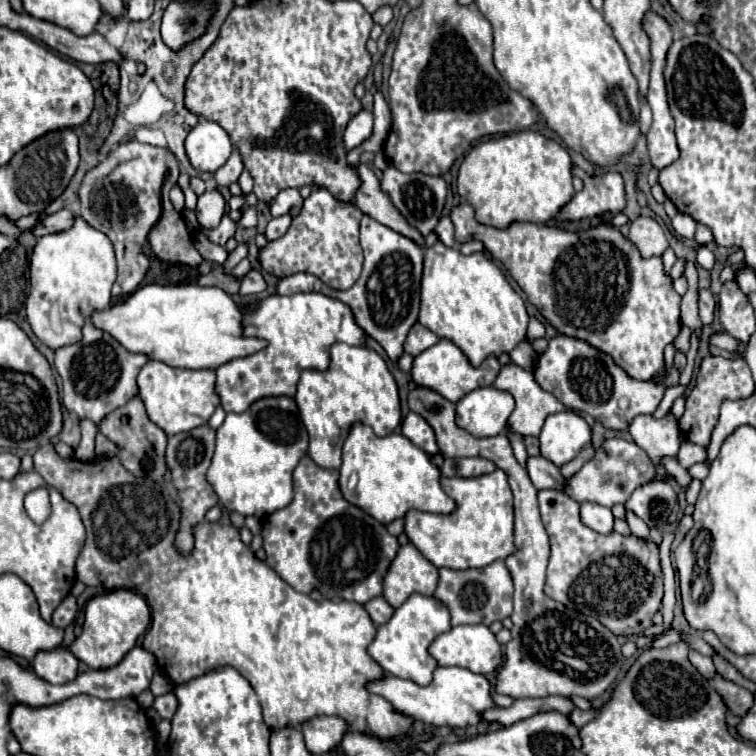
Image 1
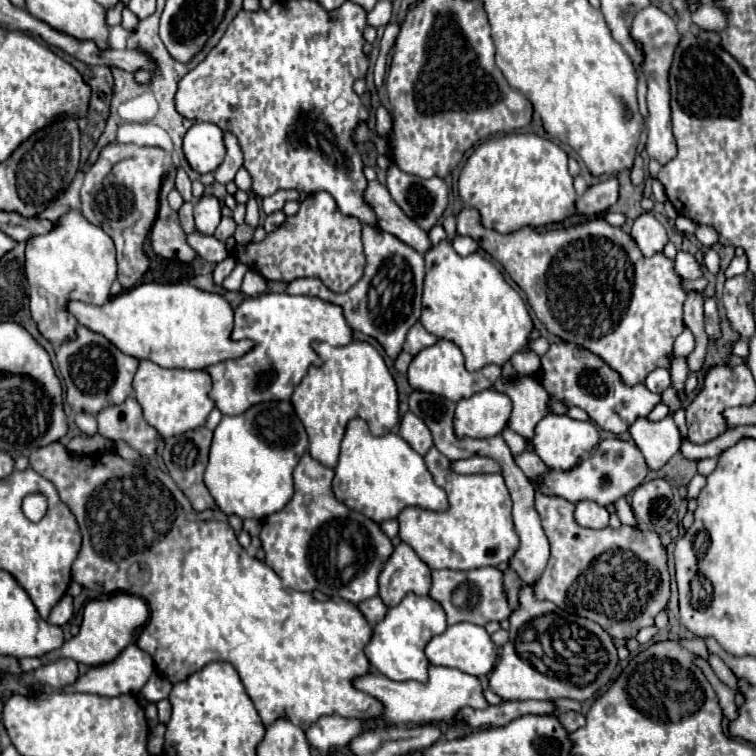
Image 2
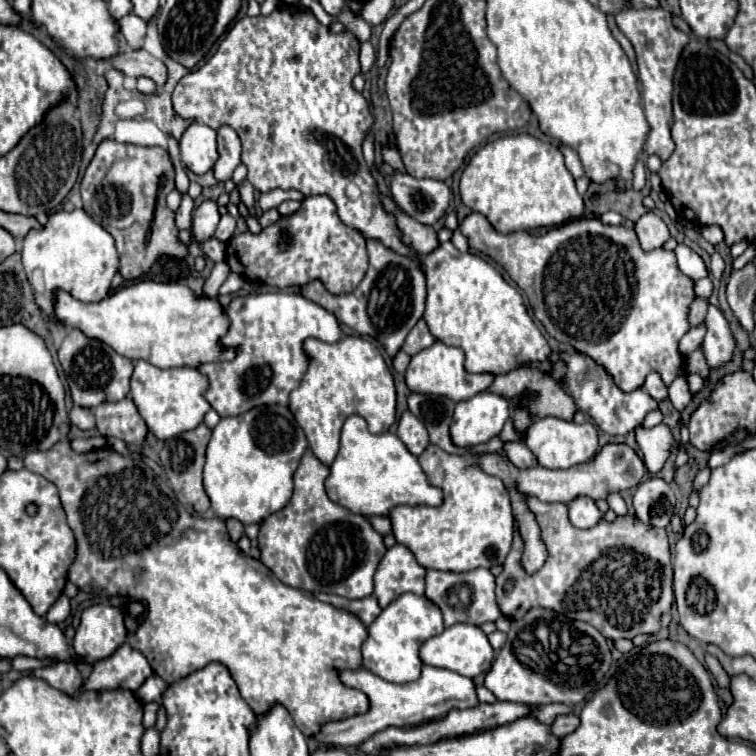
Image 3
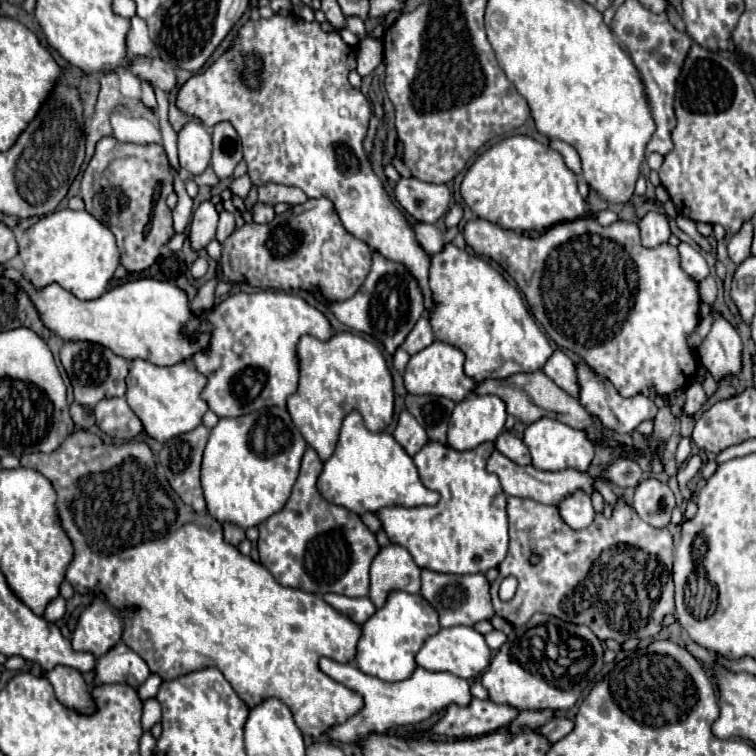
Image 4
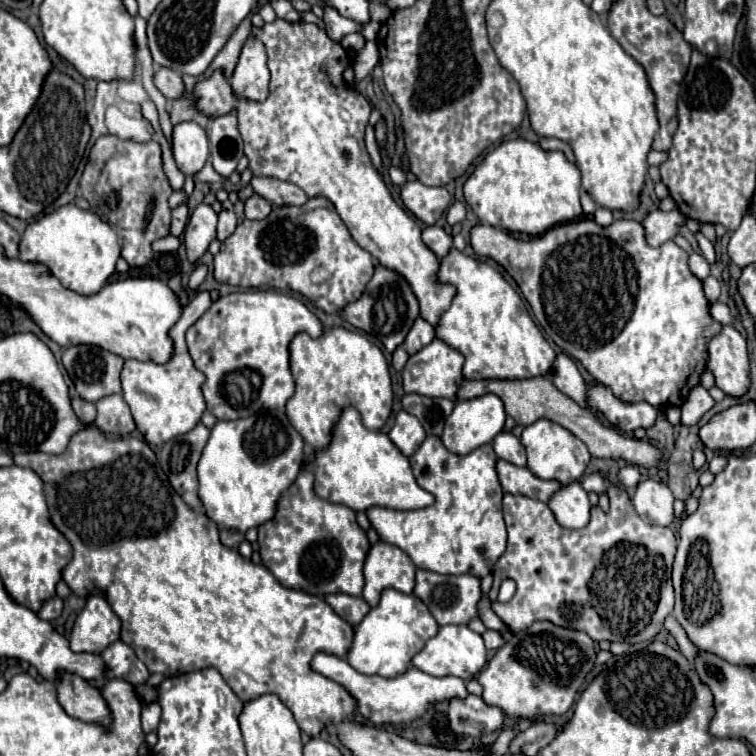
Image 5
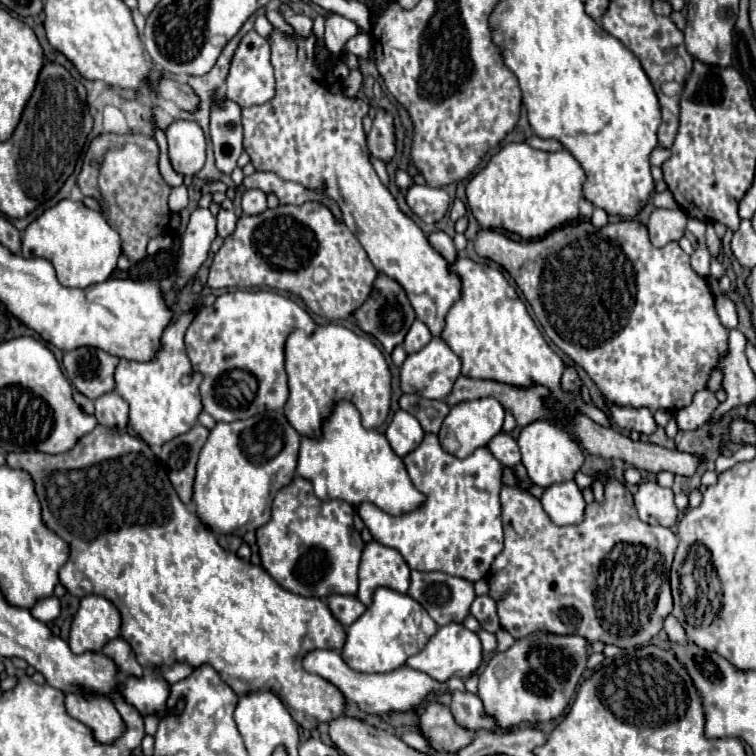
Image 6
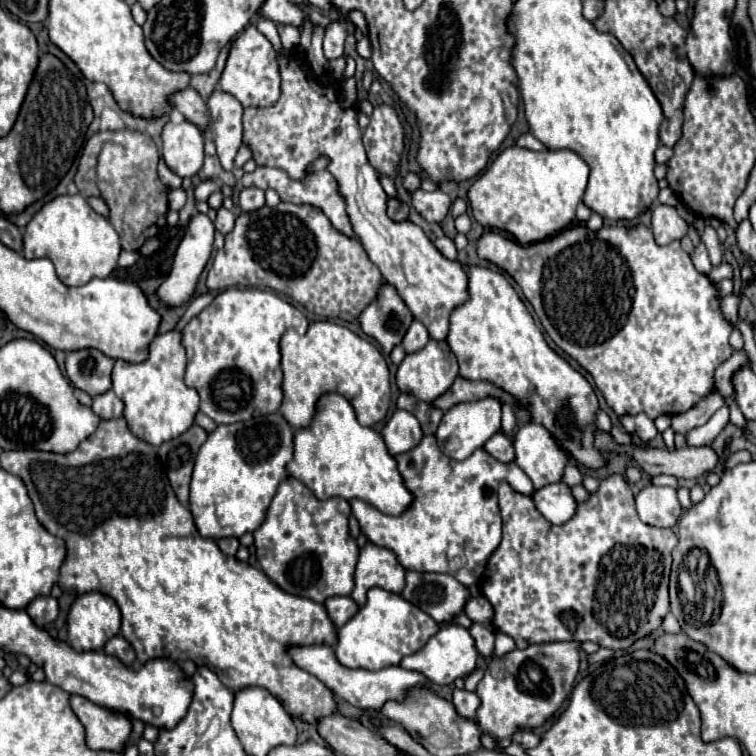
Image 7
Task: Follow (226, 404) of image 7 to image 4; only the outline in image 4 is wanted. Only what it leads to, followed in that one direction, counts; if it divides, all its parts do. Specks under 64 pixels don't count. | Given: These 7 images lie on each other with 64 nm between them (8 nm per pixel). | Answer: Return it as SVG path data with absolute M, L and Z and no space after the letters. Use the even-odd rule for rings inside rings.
M264 290L264 292L252 292L252 294L246 294L246 292L238 292L238 294L232 294L228 296L220 306L214 306L214 310L208 314L208 320L204 322L204 328L200 330L206 330L206 332L212 332L212 344L208 348L208 352L200 352L194 356L194 364L198 368L198 372L202 372L206 378L208 378L208 384L202 392L202 398L208 402L210 410L216 412L220 418L224 416L242 416L242 414L248 414L248 412L254 412L254 410L260 410L262 406L280 406L284 408L286 406L286 398L298 388L298 354L296 354L296 346L298 346L298 340L304 336L304 334L310 334L310 336L316 336L318 340L330 340L334 336L334 328L330 324L330 320L314 306L310 306L304 298L296 296L296 294L288 294L288 292L274 292L274 290Z

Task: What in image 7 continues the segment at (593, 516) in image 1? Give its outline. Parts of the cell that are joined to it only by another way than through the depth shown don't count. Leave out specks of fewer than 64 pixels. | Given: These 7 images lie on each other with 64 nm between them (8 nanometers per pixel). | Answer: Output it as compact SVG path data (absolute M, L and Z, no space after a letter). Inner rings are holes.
M564 482L548 484L548 488L540 488L532 494L536 500L538 512L550 520L552 524L564 524L576 514L576 500L572 496L572 488Z

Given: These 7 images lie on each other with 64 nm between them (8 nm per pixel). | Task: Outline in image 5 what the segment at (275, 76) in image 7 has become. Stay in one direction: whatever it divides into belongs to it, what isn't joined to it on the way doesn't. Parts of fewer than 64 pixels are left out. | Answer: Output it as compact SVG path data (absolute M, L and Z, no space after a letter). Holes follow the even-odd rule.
M248 38L240 62L232 74L232 88L238 96L250 100L264 100L268 96L268 66L266 66L266 52L264 44L256 38Z

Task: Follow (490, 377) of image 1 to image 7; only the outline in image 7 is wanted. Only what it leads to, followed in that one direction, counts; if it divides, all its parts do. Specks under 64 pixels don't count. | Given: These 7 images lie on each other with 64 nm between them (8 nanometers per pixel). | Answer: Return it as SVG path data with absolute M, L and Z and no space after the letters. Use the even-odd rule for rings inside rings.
M430 340L420 352L406 354L406 358L402 360L398 368L396 382L398 382L400 392L412 394L424 402L434 402L452 386L456 376L458 376L458 362L452 350L448 348L448 344L444 340Z

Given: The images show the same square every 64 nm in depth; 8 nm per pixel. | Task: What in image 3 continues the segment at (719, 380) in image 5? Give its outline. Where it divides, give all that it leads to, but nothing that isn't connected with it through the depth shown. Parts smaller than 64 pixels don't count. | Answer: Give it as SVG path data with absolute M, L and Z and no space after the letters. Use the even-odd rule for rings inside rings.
M710 304L708 306L708 316L706 316L706 336L702 342L708 366L720 366L722 362L732 358L734 350L734 338L730 334L728 322L722 316L722 312Z

